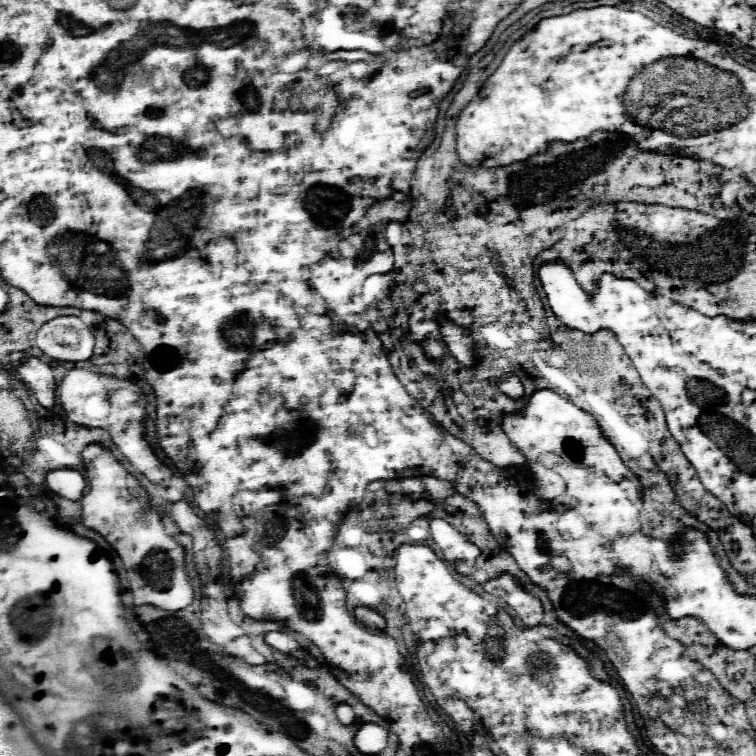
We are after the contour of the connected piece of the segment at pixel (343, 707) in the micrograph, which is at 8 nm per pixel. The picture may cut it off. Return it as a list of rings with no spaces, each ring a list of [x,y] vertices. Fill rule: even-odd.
[[[336,703],[336,717],[338,717],[338,721],[344,723],[344,725],[352,725],[352,723],[358,721],[354,709],[352,709],[348,703]]]

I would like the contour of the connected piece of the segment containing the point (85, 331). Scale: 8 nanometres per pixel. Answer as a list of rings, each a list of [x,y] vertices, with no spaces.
[[[56,317],[40,327],[36,345],[56,361],[88,361],[94,355],[96,337],[78,317]]]

